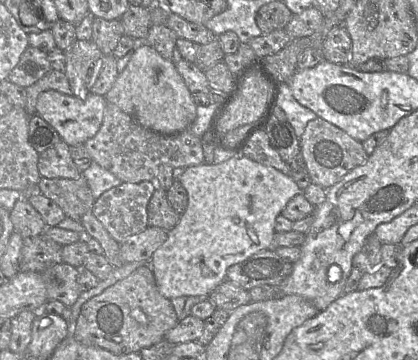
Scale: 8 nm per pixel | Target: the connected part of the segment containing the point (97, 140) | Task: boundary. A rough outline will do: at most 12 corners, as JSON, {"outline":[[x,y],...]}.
{"outline":[[109,102],[83,145],[123,183],[204,163],[189,128],[163,135]]}

